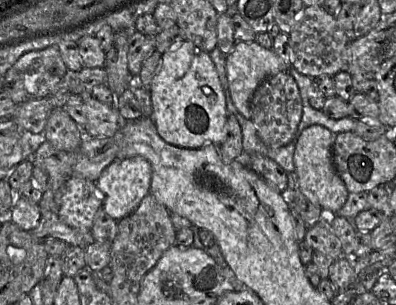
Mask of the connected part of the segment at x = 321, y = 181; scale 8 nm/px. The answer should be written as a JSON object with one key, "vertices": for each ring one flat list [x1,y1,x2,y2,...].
{"vertices":[[311,125,305,128,296,142,293,160,297,188,322,210,337,213,345,204,350,193,333,165,334,136,333,132,321,125]]}

